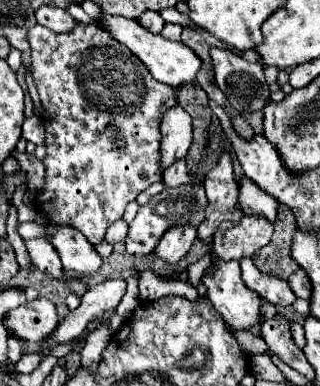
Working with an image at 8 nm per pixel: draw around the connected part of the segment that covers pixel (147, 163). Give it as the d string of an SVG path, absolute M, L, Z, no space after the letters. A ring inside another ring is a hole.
M79 23L77 29L73 29L71 33L61 33L61 35L55 33L55 31L51 31L51 29L47 29L47 27L43 27L43 25L35 25L33 29L27 31L27 41L31 45L31 73L33 73L33 81L37 85L39 99L41 99L41 105L43 105L43 127L45 127L45 147L47 147L47 155L43 157L43 165L45 165L45 187L43 187L43 191L39 191L35 195L35 209L39 213L43 213L43 217L47 219L49 225L59 225L59 227L69 225L69 227L81 231L91 245L99 245L103 241L103 235L105 235L107 227L123 217L125 207L131 201L135 201L135 197L143 189L147 189L151 183L163 181L163 167L161 167L161 161L159 161L161 159L159 123L161 123L163 113L171 105L177 105L175 91L169 85L163 85L159 81L155 81L151 77L151 73L147 71L147 67L139 61L139 57L135 57L109 31L101 29L95 23L89 23L89 25Z

